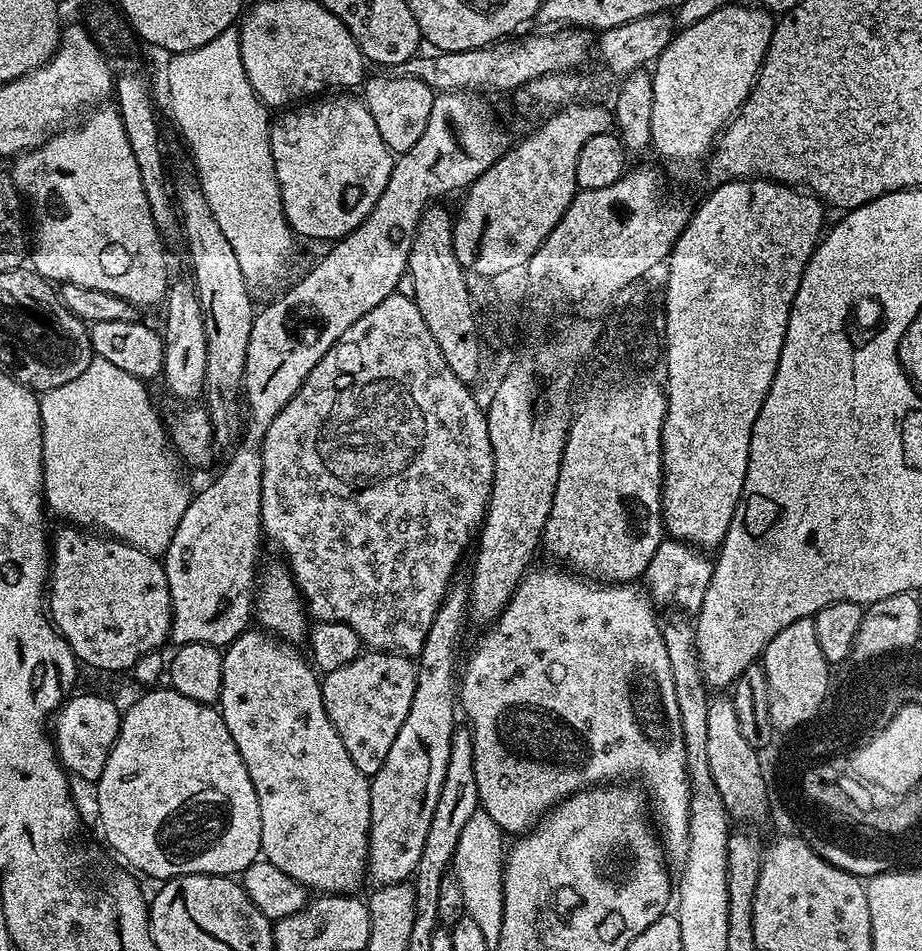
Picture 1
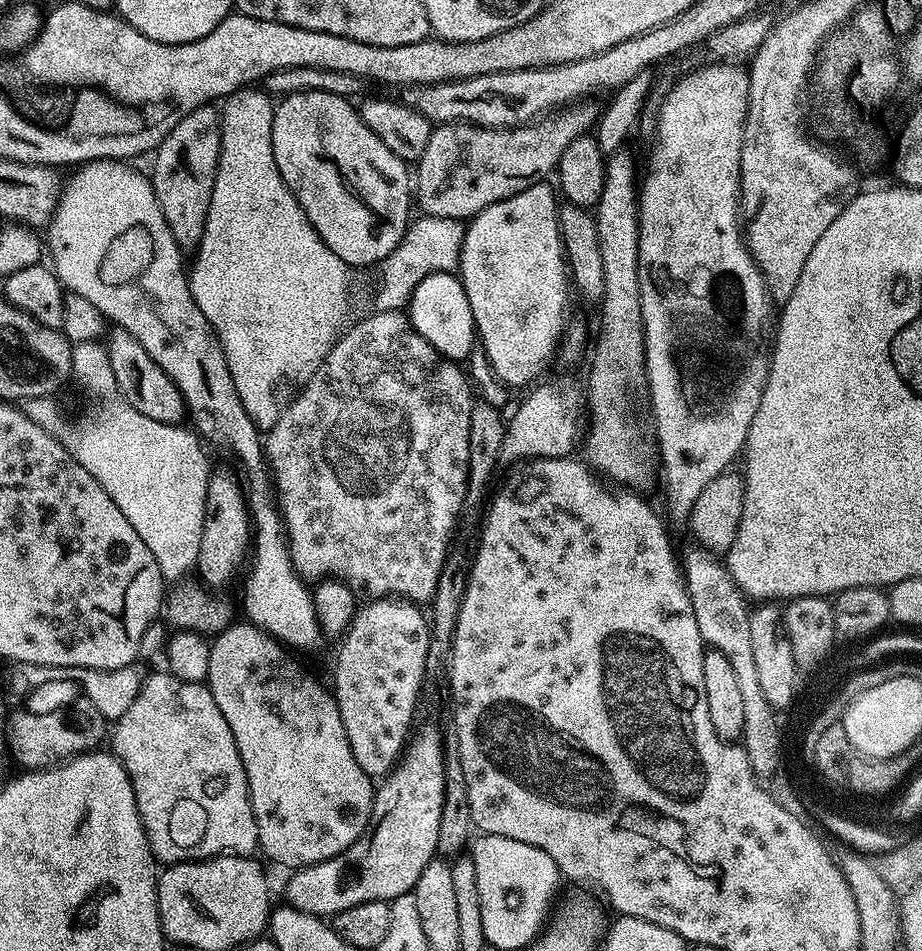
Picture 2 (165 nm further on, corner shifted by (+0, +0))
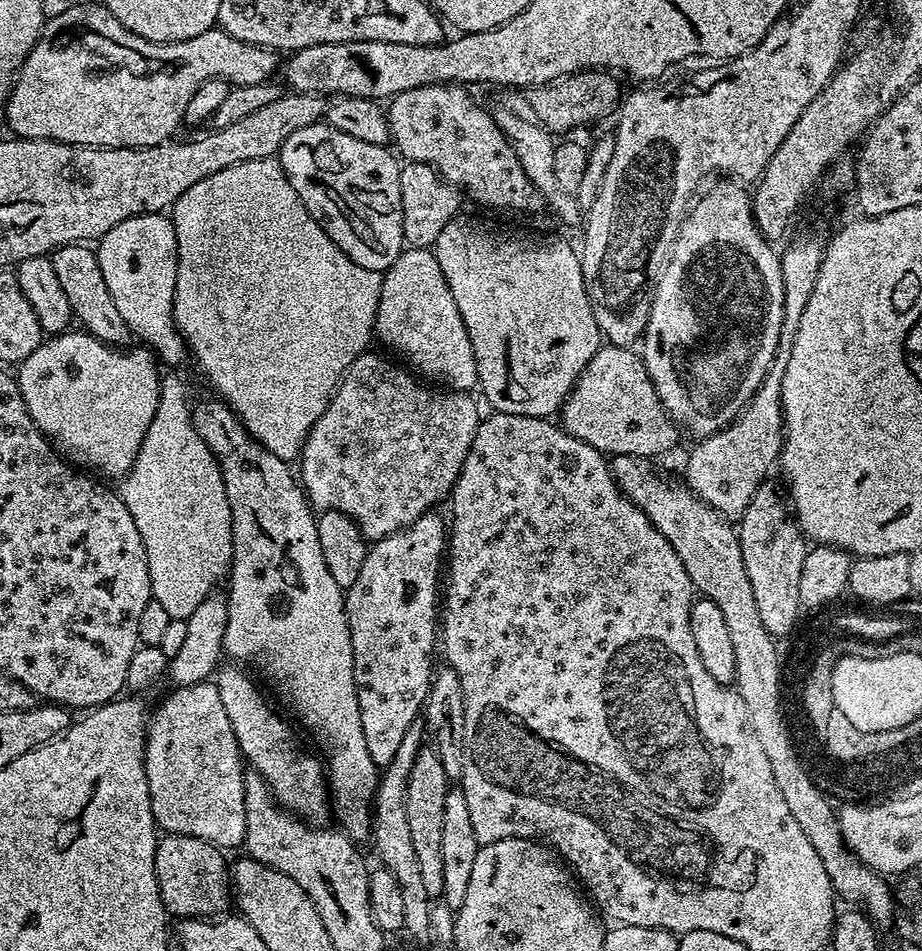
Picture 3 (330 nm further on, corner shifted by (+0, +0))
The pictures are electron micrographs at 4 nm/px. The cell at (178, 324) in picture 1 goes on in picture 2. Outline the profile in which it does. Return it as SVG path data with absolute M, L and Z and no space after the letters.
M205 106L183 116L155 149L155 156L150 179L162 218L166 218L166 226L170 226L170 234L174 234L174 242L181 253L195 253L206 224L206 214L210 210L216 167L220 161L219 111Z

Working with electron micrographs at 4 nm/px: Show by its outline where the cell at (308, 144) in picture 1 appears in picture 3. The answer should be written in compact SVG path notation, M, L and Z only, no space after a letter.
M317 122L308 126L302 126L302 130L294 130L294 134L290 134L280 146L278 159L282 170L286 174L286 178L290 182L290 186L294 186L294 194L298 194L298 198L306 206L306 210L316 219L322 226L322 230L326 230L326 234L330 239L341 248L347 256L354 262L358 262L358 266L366 266L366 270L374 270L378 273L385 273L391 268L392 263L398 259L400 253L405 251L406 241L404 239L404 227L402 226L402 190L400 189L400 169L401 161L388 153L387 147L371 144L370 142L362 142L362 138L350 138L350 134L346 134L342 130L338 130L332 124L327 122Z

